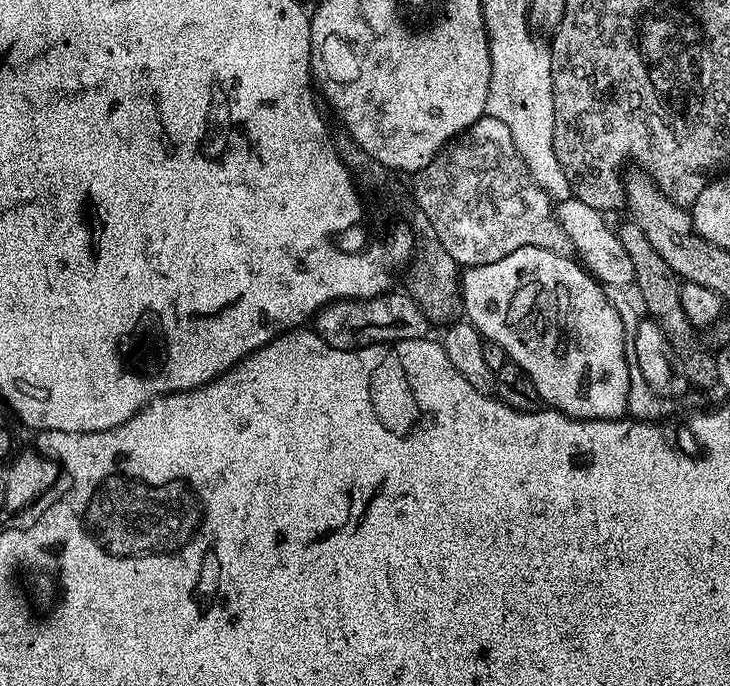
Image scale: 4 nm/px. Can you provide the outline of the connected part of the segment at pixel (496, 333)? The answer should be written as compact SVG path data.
M526 246L522 250L514 250L514 254L506 254L506 258L498 258L498 262L490 262L486 266L481 268L464 268L462 275L460 276L460 298L462 301L462 312L466 317L468 323L472 324L477 330L480 331L481 336L484 337L485 341L502 346L502 350L506 355L508 355L509 361L518 366L522 366L522 370L526 370L526 374L530 374L530 378L534 382L534 386L538 386L538 394L540 395L541 401L549 409L555 410L557 412L565 412L567 416L572 416L576 420L619 420L628 411L628 395L630 394L630 372L628 366L630 363L630 358L626 354L624 349L624 342L626 339L626 329L622 318L618 318L618 310L614 310L614 306L608 301L607 291L598 283L595 276L589 274L571 255L561 254L559 252L551 252L545 248L539 248L538 246Z

